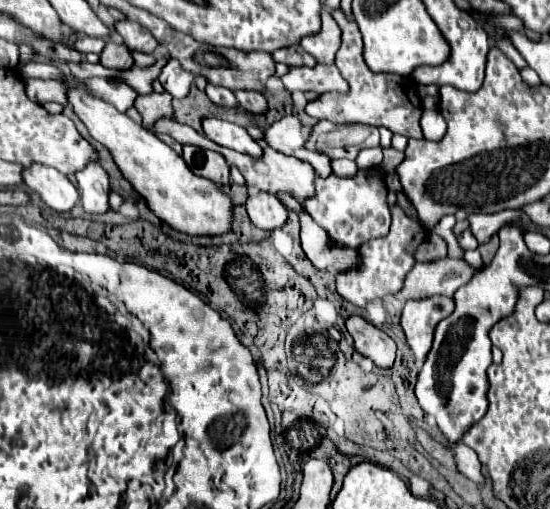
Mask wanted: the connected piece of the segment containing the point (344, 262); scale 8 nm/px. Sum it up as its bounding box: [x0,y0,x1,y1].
[276,193,358,273]

